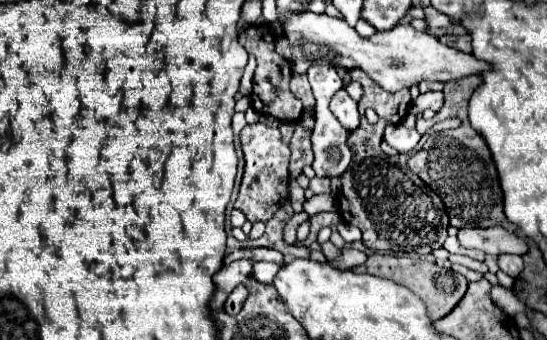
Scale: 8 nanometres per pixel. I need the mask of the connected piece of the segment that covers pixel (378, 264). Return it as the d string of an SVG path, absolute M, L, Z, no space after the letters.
M394 254L368 256L368 260L362 266L356 266L354 270L356 272L368 272L368 274L380 276L380 278L388 278L388 280L394 280L394 282L410 288L428 306L428 316L432 320L440 320L442 316L446 316L462 300L462 296L466 294L466 288L468 288L468 280L462 274L456 274L454 270L440 268L434 262L428 262L428 260L400 258L400 256L394 256Z

